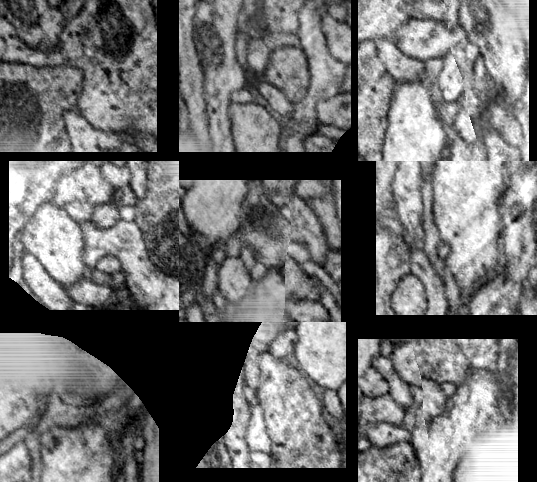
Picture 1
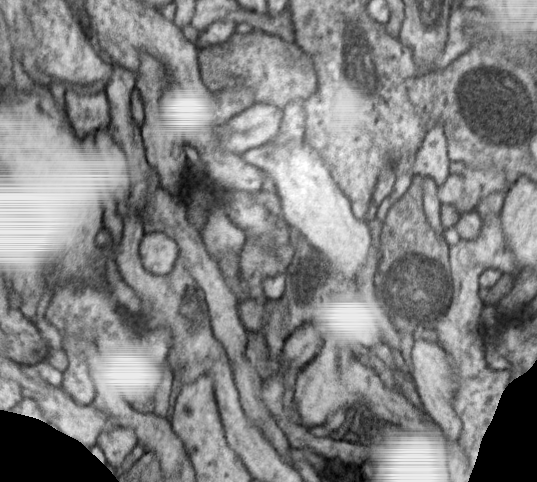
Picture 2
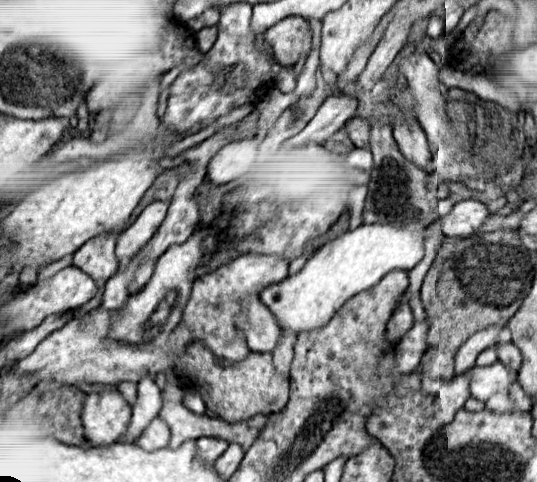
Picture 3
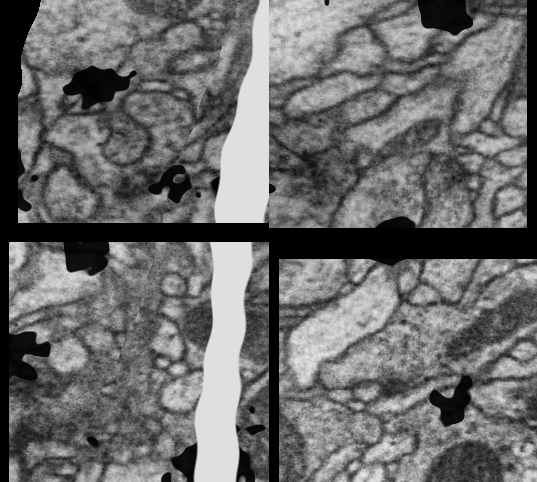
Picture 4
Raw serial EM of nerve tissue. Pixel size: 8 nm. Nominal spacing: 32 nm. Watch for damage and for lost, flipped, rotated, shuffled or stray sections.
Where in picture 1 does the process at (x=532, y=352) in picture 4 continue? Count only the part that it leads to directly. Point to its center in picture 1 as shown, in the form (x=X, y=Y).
(x=260, y=462)

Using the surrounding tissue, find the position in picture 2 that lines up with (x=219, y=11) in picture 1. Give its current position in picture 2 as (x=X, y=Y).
(x=164, y=289)

